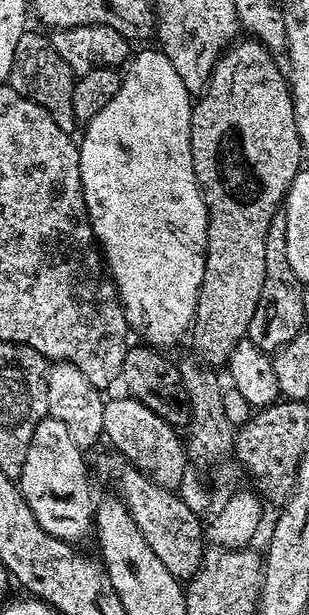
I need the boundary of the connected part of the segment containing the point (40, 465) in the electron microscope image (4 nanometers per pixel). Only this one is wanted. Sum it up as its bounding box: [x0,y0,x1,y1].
[19,415,95,542]

